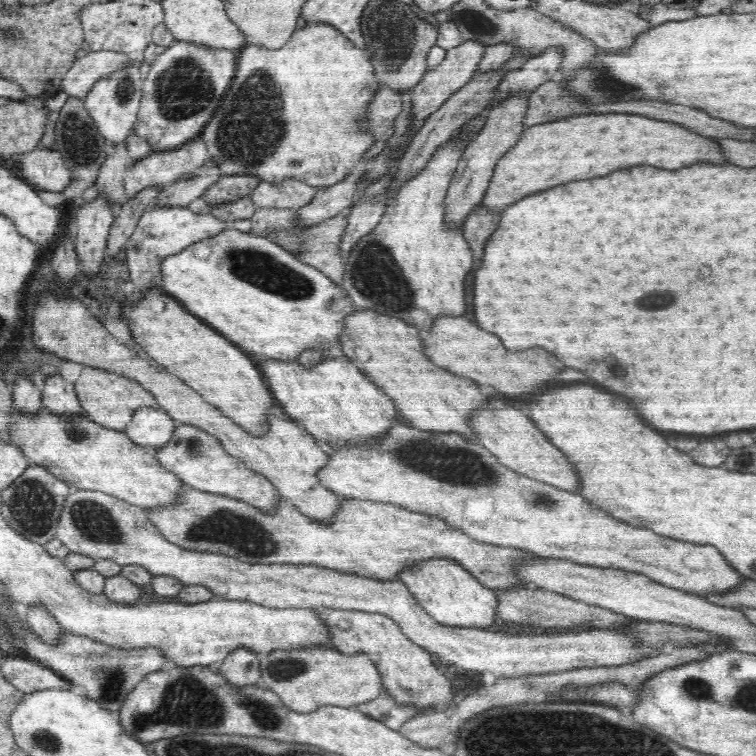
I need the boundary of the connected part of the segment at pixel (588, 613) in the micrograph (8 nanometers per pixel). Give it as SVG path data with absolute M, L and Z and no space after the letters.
M514 587L505 591L496 591L498 599L497 619L494 619L494 628L503 623L512 621L524 625L540 626L546 629L565 629L574 625L586 625L591 630L612 629L618 630L629 625L633 619L622 613L610 611L600 606L582 603L568 596L550 590L526 589Z

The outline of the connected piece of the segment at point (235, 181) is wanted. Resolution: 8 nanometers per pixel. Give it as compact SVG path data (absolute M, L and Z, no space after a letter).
M222 175L204 192L204 200L208 208L220 206L224 202L234 202L251 196L258 183L254 175Z

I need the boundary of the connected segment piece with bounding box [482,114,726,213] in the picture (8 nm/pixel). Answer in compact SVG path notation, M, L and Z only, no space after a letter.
M590 114L570 120L556 119L528 127L520 140L499 158L483 196L482 207L500 213L528 194L564 182L606 176L636 164L676 170L706 160L710 160L708 164L726 164L722 148L714 140L702 138L682 125L630 114Z

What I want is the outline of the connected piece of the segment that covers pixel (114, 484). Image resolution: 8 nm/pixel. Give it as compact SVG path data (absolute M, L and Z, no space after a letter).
M14 408L13 416L13 425L9 430L12 443L31 459L32 465L48 469L52 475L68 483L73 490L100 491L147 509L175 505L177 496L185 486L178 476L160 464L156 450L133 443L124 431L104 428L88 417L60 417L44 408L31 415Z

